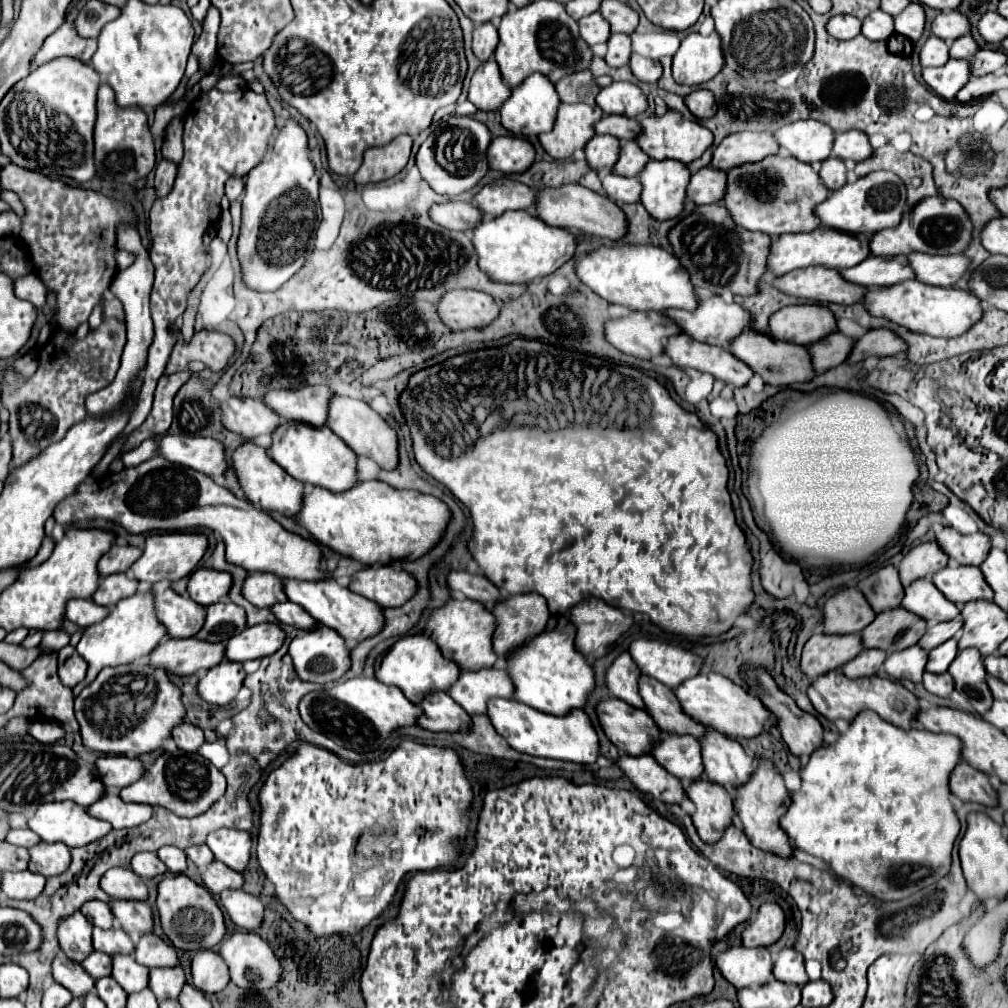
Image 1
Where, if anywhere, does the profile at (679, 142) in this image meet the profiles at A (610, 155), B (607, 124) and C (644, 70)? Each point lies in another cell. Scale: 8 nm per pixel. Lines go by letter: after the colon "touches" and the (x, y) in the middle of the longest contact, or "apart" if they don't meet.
A: apart
B: touches (641, 130)
C: apart

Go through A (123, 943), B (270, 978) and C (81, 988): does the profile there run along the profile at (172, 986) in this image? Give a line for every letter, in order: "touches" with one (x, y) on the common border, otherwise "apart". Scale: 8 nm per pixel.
A: apart
B: apart
C: apart

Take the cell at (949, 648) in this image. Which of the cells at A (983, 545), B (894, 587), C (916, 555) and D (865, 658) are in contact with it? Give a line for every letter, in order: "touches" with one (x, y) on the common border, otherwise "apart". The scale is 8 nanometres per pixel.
A: apart
B: apart
C: apart
D: apart

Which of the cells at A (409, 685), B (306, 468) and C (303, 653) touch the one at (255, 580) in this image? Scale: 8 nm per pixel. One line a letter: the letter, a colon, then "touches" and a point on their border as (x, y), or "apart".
A: apart
B: apart
C: apart

